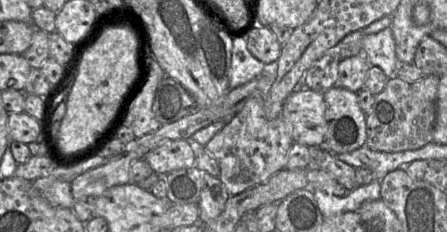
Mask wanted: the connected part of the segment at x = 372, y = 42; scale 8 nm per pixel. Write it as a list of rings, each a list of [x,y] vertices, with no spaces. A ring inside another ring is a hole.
[[[391,27],[369,35],[362,30],[354,31],[341,40],[342,45],[351,43],[360,43],[363,56],[371,65],[381,68],[388,78],[395,77],[399,62]]]

